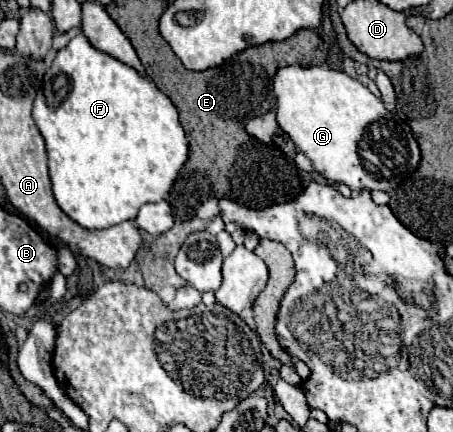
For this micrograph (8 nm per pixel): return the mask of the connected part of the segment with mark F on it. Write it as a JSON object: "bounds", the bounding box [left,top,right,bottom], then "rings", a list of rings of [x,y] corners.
{"bounds":[32,33,188,229],"rings":[[[80,33],[76,35],[64,49],[60,49],[56,53],[56,59],[52,61],[52,67],[46,71],[44,75],[44,85],[42,90],[37,92],[33,102],[32,117],[36,121],[36,127],[40,129],[44,141],[46,141],[46,151],[48,151],[48,169],[50,169],[50,181],[52,181],[52,191],[54,191],[54,199],[60,205],[60,209],[78,225],[82,225],[84,229],[106,229],[112,225],[118,225],[122,221],[134,221],[138,215],[138,209],[144,203],[156,203],[162,201],[171,190],[174,179],[180,171],[180,167],[186,163],[188,159],[188,139],[184,135],[184,129],[178,121],[178,113],[176,107],[172,105],[172,101],[160,93],[154,85],[152,79],[148,77],[140,77],[132,67],[120,63],[118,59],[94,49],[88,39]]]}

